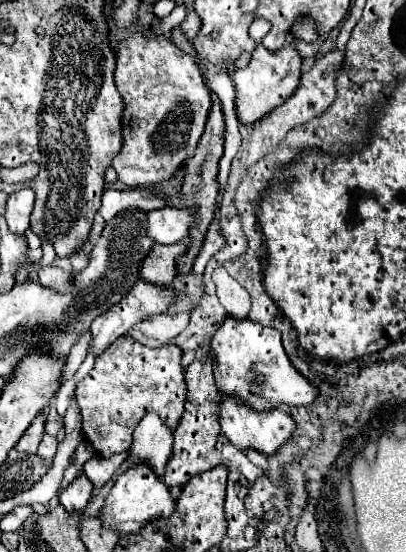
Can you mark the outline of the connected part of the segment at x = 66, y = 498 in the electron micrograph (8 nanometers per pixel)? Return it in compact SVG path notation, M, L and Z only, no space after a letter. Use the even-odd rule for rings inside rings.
M82 475L74 479L68 489L60 491L58 499L68 513L84 513L90 501L90 495L92 495L92 483L86 479L86 475Z

